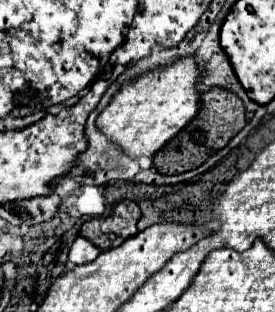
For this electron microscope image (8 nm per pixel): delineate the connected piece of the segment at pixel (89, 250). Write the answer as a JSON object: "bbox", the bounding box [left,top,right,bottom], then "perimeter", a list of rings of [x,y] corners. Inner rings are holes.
{"bbox":[69,237,101,265],"perimeter":[[[77,237],[71,251],[69,251],[69,265],[85,265],[97,259],[97,255],[101,253],[99,247],[95,247],[93,243],[89,243],[85,237]]]}

